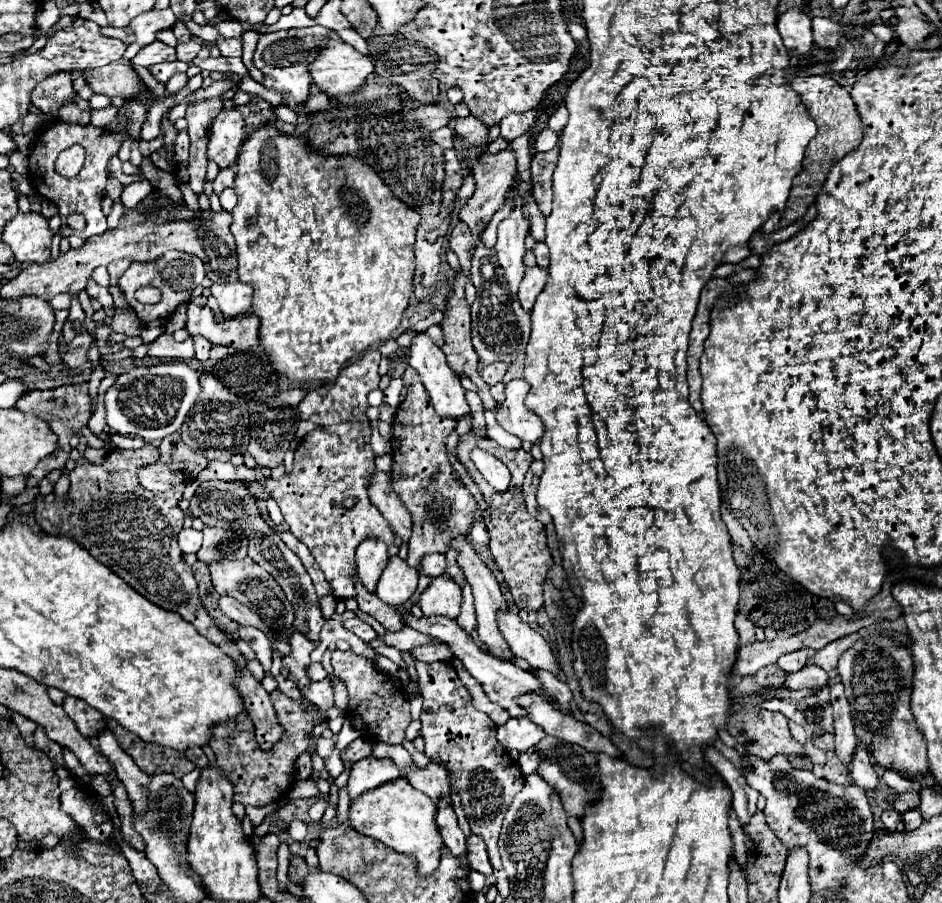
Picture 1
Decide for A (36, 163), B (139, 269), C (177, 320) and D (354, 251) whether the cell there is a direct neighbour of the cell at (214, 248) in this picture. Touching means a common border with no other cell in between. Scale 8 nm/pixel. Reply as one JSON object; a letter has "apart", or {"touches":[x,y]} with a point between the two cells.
{"A":{"touches":[97,235]},"B":{"touches":[180,251]},"C":"apart","D":{"touches":[230,225]}}

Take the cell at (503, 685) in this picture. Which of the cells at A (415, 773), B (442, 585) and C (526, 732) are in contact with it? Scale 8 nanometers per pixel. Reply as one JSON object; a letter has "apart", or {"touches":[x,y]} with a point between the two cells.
{"A":"apart","B":{"touches":[440,615]},"C":{"touches":[519,717]}}

